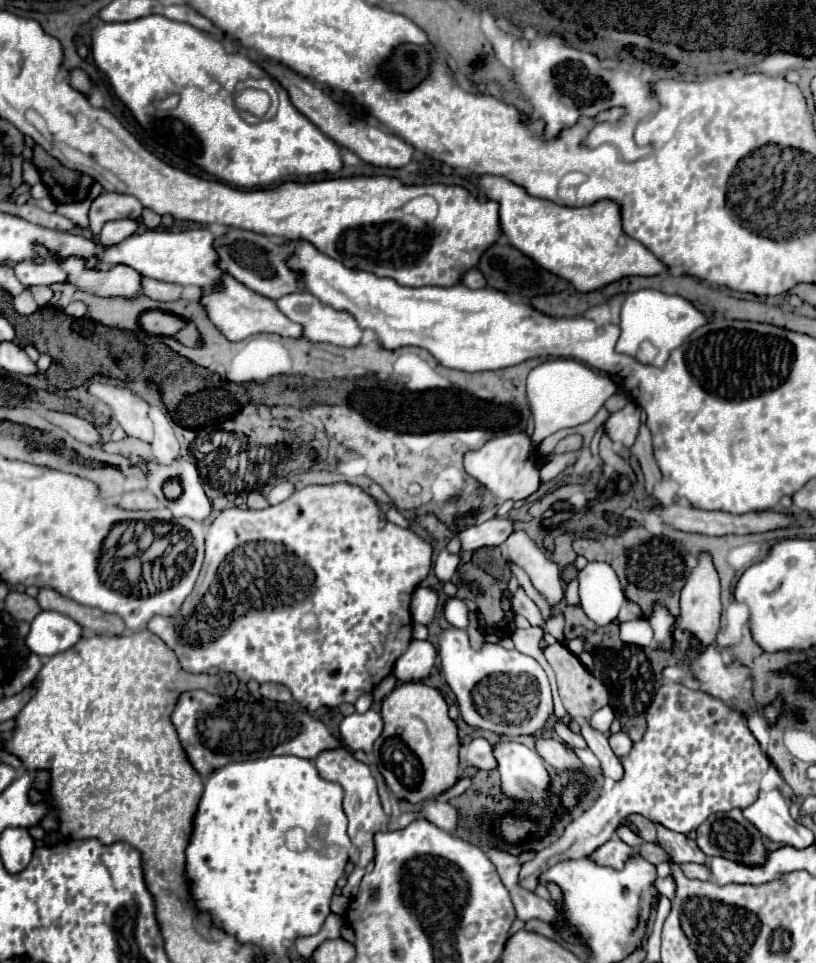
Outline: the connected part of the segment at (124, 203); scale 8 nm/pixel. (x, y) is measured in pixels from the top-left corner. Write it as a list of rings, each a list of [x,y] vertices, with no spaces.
[[[103,191],[97,199],[93,199],[89,209],[91,241],[93,243],[99,241],[99,231],[103,223],[115,221],[115,219],[139,219],[141,211],[143,211],[143,205],[133,195]]]

